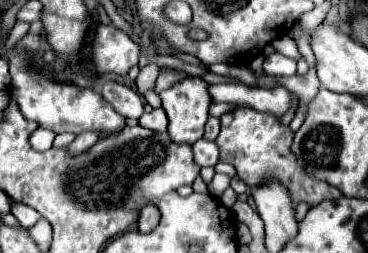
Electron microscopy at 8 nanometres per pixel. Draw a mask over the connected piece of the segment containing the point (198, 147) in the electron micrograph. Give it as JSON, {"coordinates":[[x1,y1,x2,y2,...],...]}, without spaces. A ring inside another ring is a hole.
{"coordinates":[[199,140,193,144,193,156,195,164,199,166,215,166,219,162,219,146,209,140]]}

